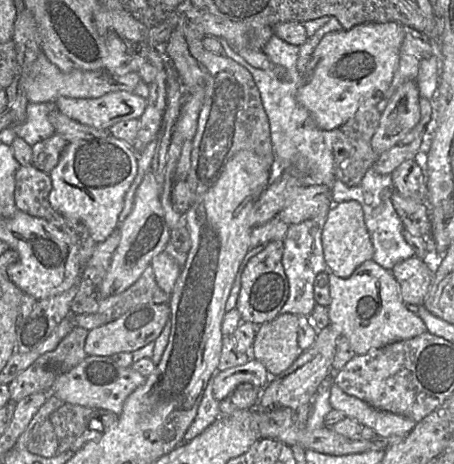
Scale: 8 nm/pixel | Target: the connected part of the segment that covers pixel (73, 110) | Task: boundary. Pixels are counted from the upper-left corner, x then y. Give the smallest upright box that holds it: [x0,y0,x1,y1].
[55,91,147,130]

